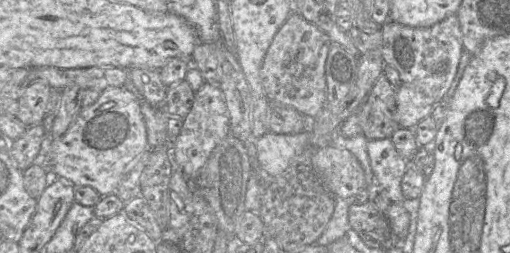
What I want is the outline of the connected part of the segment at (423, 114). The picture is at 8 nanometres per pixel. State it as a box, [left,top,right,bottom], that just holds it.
[396,83,435,129]

